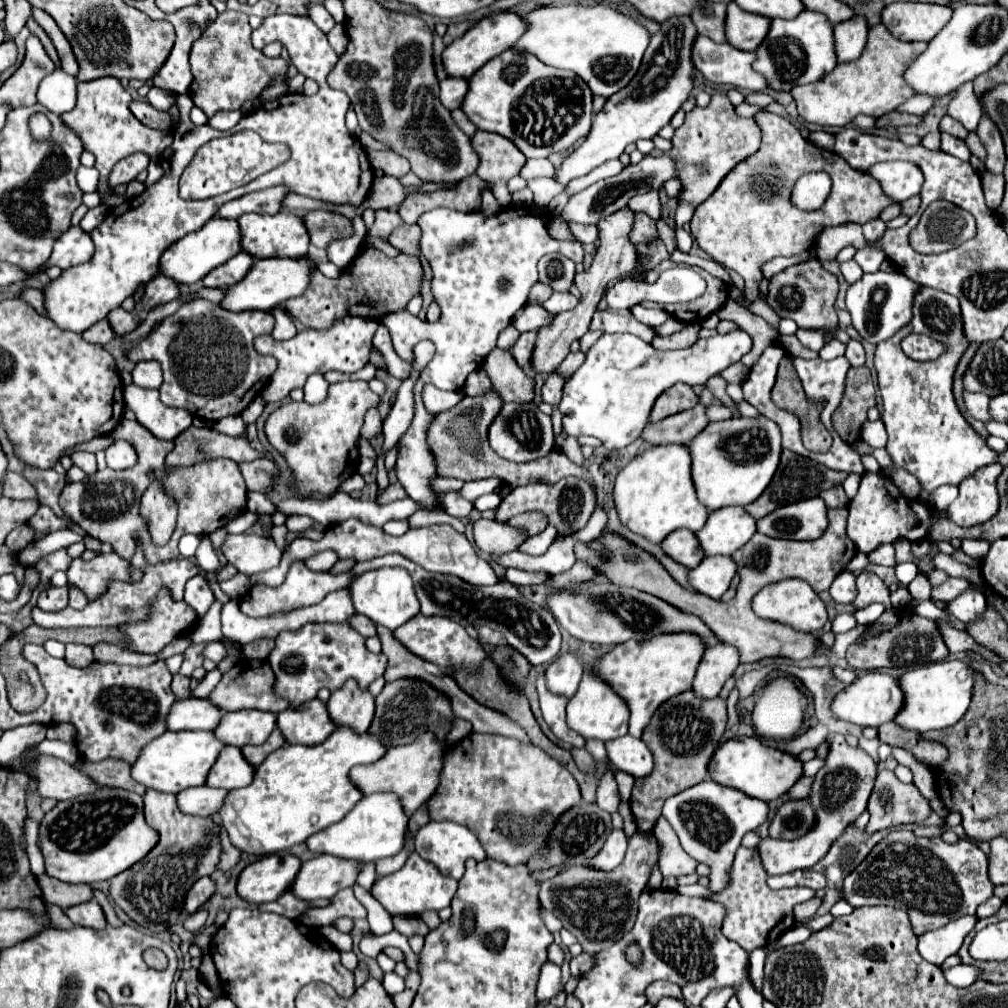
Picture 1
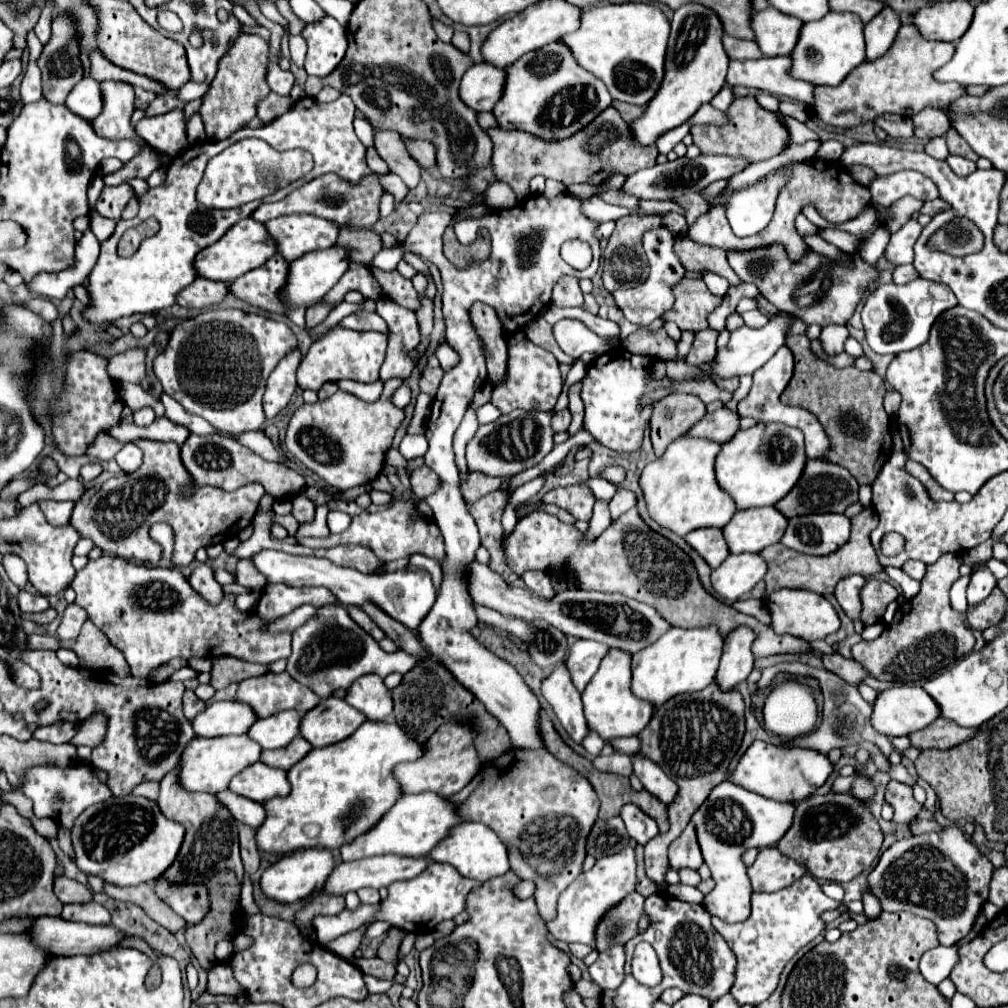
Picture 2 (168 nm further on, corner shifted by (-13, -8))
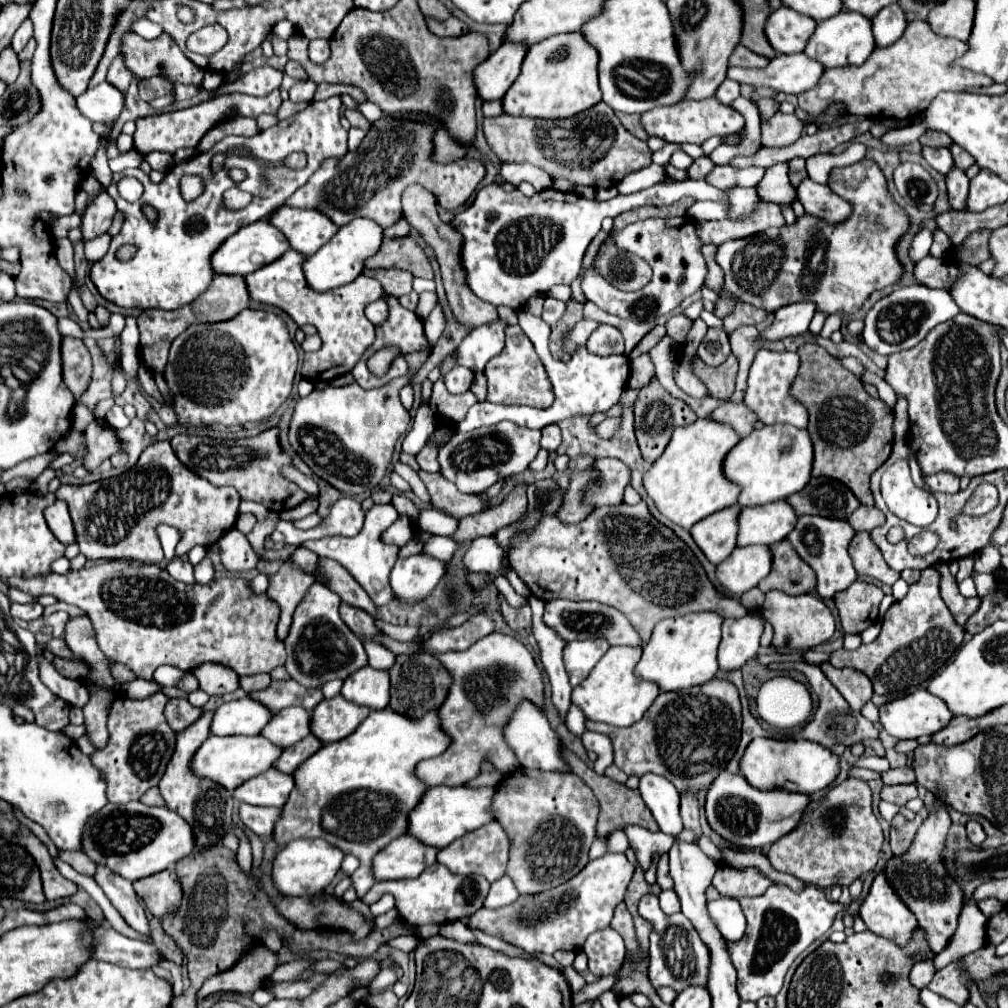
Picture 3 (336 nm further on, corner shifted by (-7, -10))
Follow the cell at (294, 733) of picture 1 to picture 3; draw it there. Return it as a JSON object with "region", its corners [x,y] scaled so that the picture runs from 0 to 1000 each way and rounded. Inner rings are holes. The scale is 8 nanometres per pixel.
{"region":[[[338,689],[330,693],[320,693],[309,707],[309,727],[318,737],[338,735],[340,731],[348,729],[364,709],[364,701],[350,699]]]}

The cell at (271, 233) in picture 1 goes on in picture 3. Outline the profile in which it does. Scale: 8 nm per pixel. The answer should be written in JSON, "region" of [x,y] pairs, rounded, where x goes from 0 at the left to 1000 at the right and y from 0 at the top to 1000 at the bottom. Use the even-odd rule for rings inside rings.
{"region":[[[279,205],[269,215],[269,223],[273,223],[287,237],[289,247],[299,253],[311,253],[336,229],[336,225],[316,209],[291,205]]]}

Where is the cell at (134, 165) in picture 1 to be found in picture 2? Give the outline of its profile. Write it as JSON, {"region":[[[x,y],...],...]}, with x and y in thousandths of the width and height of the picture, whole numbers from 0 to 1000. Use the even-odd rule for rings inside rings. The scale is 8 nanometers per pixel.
{"region":[[[120,182],[116,186],[102,186],[96,201],[94,201],[94,209],[100,215],[118,219],[120,217],[120,209],[124,207],[126,199],[132,195],[132,188],[126,182]]]}

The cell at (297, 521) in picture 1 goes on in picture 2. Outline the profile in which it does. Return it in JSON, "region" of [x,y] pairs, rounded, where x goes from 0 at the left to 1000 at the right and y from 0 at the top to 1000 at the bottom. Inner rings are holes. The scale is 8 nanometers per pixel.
{"region":[[[297,491],[293,493],[291,497],[291,513],[297,517],[297,519],[303,519],[303,517],[309,517],[311,515],[311,507],[313,507],[313,499],[309,495],[305,495],[303,491]]]}

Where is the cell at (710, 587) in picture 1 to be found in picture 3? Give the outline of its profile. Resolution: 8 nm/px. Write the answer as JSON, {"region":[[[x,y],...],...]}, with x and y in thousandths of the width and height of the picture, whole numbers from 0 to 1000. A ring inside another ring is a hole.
{"region":[[[729,543],[727,549],[711,561],[713,578],[727,590],[747,584],[765,564],[763,543]]]}

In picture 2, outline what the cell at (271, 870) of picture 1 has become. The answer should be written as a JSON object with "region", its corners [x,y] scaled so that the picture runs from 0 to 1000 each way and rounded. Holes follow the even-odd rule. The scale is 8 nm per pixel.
{"region":[[[299,842],[297,846],[283,848],[275,856],[271,856],[259,870],[259,882],[265,890],[277,896],[293,896],[320,882],[320,874],[324,874],[330,860],[332,852],[326,842]]]}

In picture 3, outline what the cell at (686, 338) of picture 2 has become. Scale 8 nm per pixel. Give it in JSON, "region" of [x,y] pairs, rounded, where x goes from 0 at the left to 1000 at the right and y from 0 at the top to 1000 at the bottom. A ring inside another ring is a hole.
{"region":[[[648,374],[634,390],[632,394],[632,400],[630,400],[630,430],[632,430],[632,439],[634,439],[634,445],[638,449],[638,455],[648,459],[660,445],[660,441],[664,439],[666,436],[666,430],[670,424],[676,424],[676,422],[686,422],[688,418],[691,418],[691,412],[689,408],[676,396],[670,396],[666,390],[662,390],[654,376]]]}

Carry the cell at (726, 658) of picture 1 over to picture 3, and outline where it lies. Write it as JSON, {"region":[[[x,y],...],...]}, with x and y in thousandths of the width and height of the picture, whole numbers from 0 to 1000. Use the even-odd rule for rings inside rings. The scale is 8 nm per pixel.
{"region":[[[739,610],[735,614],[717,616],[717,634],[713,640],[713,664],[735,664],[743,654],[751,652],[757,616],[753,610]]]}

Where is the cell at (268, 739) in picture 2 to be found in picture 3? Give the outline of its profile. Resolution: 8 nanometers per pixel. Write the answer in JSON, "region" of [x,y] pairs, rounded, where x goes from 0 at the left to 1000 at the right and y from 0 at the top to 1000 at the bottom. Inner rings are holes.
{"region":[[[285,701],[271,709],[271,713],[261,721],[259,729],[267,733],[271,739],[285,743],[295,737],[299,731],[307,729],[307,715],[309,707],[299,701]]]}

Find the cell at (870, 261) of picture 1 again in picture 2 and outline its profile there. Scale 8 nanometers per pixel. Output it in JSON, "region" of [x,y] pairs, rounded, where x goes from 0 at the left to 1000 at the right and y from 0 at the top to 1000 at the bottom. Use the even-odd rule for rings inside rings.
{"region":[[[900,219],[896,227],[884,233],[884,239],[880,243],[880,253],[886,261],[896,263],[896,261],[906,261],[906,243],[910,235],[914,233],[916,225],[910,219]]]}

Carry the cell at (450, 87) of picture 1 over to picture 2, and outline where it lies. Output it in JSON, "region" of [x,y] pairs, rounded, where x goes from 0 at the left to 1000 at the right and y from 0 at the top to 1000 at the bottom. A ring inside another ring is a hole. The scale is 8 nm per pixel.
{"region":[[[473,63],[459,74],[457,98],[473,112],[487,110],[499,92],[501,78],[503,68],[495,68],[487,63]]]}

